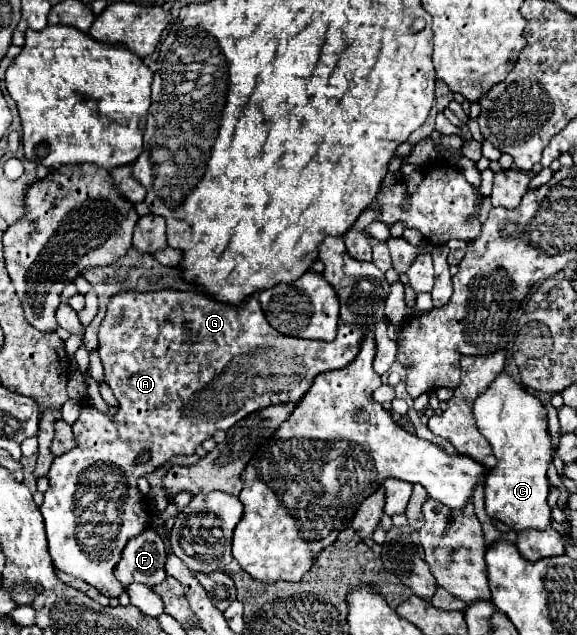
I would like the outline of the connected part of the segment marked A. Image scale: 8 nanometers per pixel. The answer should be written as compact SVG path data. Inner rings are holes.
M123 290L109 298L107 314L99 326L99 356L105 368L105 382L119 400L118 412L111 418L92 405L82 405L81 414L73 424L77 446L57 456L47 474L49 490L45 492L39 510L45 518L53 564L57 570L85 580L107 598L119 598L125 590L113 576L113 568L119 562L127 540L149 528L151 514L145 512L147 500L137 488L137 478L153 472L175 454L195 454L195 448L211 438L215 430L229 430L253 410L269 404L301 400L313 384L315 374L343 368L357 356L365 332L361 326L341 322L337 336L331 342L283 336L269 326L257 298L249 296L247 304L243 304L243 348L237 348L235 344L199 344L193 330L187 328L187 322L183 320L185 310L181 298L183 292L179 290ZM141 450L151 452L151 458L145 464L135 462L135 456Z

